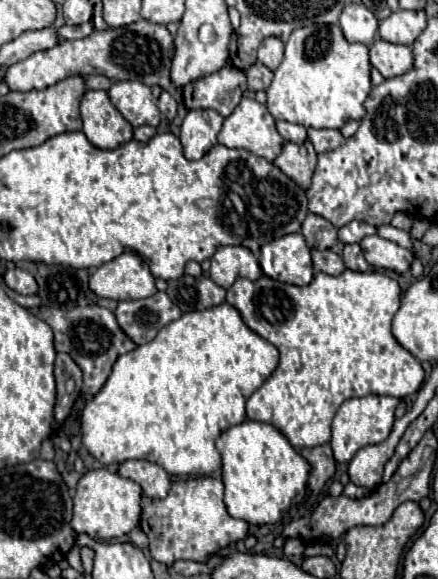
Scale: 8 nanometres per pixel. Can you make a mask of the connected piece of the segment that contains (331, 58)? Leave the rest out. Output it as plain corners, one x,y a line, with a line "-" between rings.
309,25
295,29
285,43
285,57
267,89
267,109
277,121
283,119
313,129
341,129
351,119
363,119
363,103
371,91
369,73
369,49
363,43
349,43
339,25

